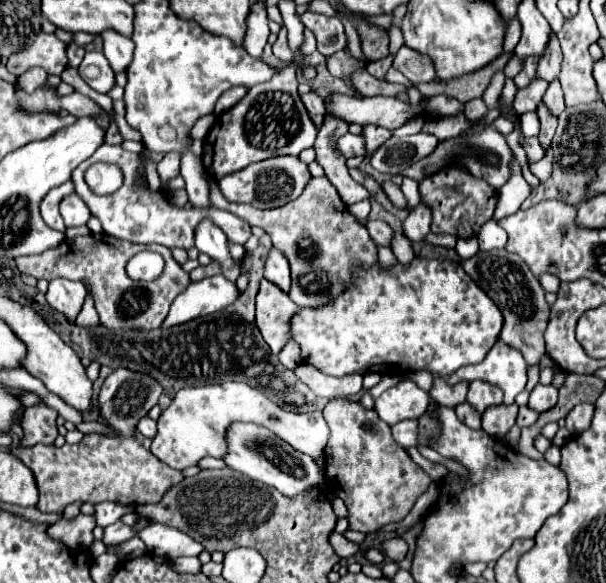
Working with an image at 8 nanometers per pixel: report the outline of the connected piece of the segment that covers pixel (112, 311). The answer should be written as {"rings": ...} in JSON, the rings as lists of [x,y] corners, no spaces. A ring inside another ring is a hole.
{"rings":[[[86,234],[76,238],[66,238],[56,248],[50,248],[36,256],[20,256],[16,258],[16,268],[22,274],[30,274],[38,280],[54,280],[54,278],[66,278],[66,280],[78,280],[90,288],[96,312],[100,316],[100,324],[108,330],[152,330],[160,328],[162,320],[166,318],[166,312],[170,310],[170,304],[178,294],[182,294],[188,284],[190,276],[176,264],[172,258],[172,252],[162,244],[132,244],[128,240],[118,240],[108,234]],[[152,250],[162,254],[166,266],[158,280],[154,282],[132,282],[124,270],[126,262],[142,252]]]}

